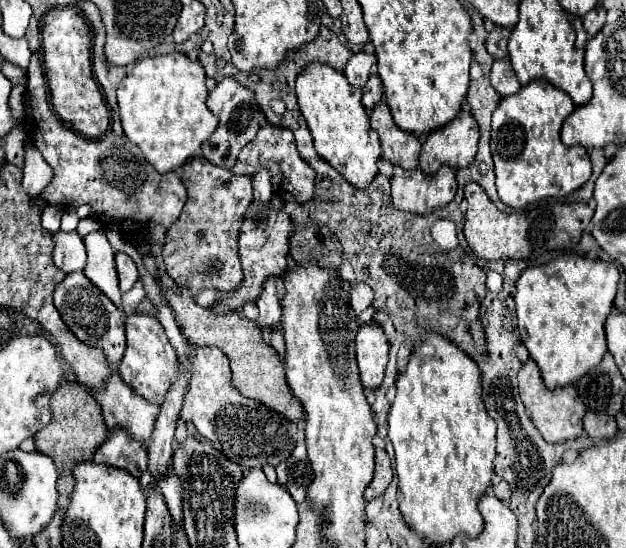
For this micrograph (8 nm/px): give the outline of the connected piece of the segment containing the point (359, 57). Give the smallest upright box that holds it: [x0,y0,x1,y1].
[344,51,376,87]

